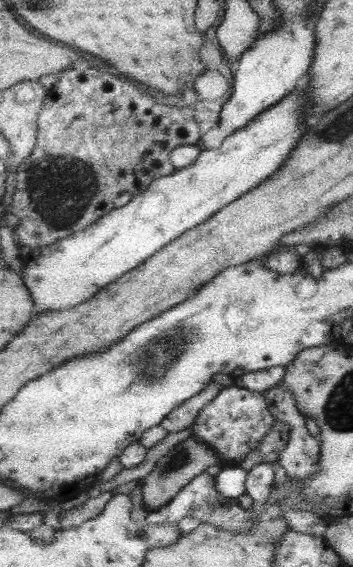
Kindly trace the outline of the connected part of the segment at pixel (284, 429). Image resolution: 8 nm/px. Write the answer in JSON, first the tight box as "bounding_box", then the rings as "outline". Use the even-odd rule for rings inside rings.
{"bounding_box":[240,421,292,472],"outline":[[[276,421],[260,447],[247,456],[240,466],[249,472],[255,465],[278,461],[289,442],[291,432],[292,428],[288,424]]]}

